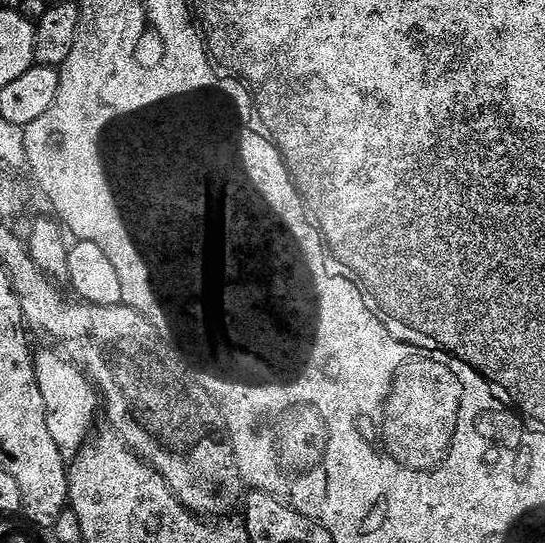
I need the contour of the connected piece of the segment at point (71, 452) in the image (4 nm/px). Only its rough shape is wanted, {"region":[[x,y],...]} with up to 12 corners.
{"region":[[59,350],[34,355],[54,445],[75,457],[93,434],[98,392]]}

